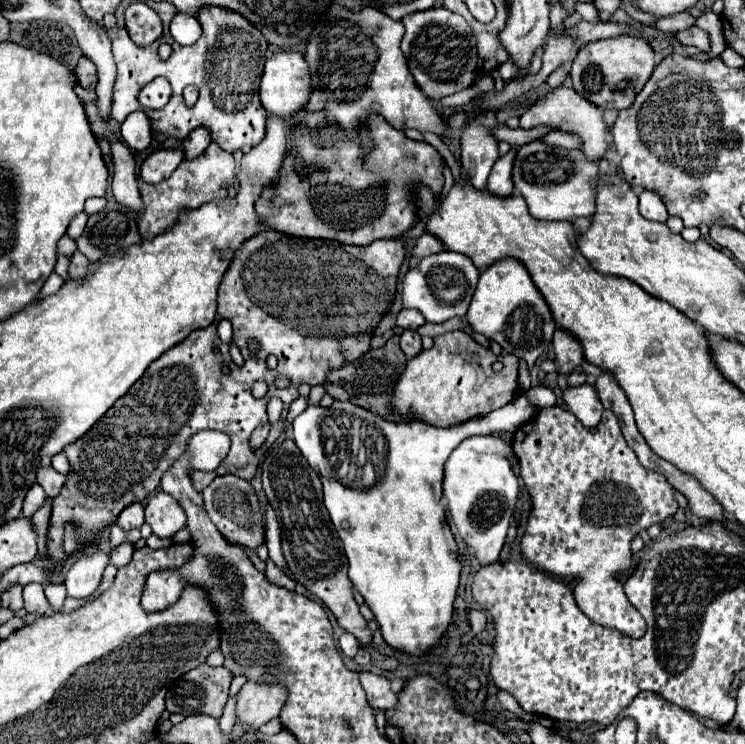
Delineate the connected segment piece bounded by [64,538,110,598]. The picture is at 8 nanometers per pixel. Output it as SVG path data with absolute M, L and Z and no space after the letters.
M109 539L102 540L100 544L90 547L88 556L80 556L72 568L64 576L64 586L68 590L68 596L72 598L88 598L92 596L98 586L102 572L109 564L110 546Z

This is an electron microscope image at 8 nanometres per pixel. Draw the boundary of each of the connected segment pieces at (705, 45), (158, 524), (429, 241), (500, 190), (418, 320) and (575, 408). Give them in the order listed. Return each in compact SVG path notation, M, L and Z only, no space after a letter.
M690 26L682 32L676 32L676 38L680 44L690 44L702 52L710 52L710 36L704 30L700 30L698 26Z
M158 492L146 504L146 522L158 538L172 538L186 526L186 514L170 494Z
M424 232L424 234L418 238L416 248L412 250L412 254L424 258L424 256L430 256L430 254L436 254L436 252L442 252L442 250L444 250L444 244L440 242L440 238L432 236L430 232Z
M510 150L506 156L498 158L490 176L488 176L488 186L486 190L494 196L508 198L514 194L514 184L512 184L512 160L514 160L516 150Z
M400 310L400 314L398 314L398 326L400 328L404 328L404 330L416 330L418 326L422 326L426 320L424 320L424 316L420 316L420 312L416 312L416 310Z
M582 384L576 388L568 388L564 392L564 402L568 410L586 426L598 426L600 416L604 412L600 398L596 396L596 388L592 384Z

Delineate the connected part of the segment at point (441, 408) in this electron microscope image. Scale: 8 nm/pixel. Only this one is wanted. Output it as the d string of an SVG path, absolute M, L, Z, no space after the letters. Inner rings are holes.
M462 330L446 332L434 338L430 350L414 356L398 378L392 396L392 408L398 414L414 412L432 426L452 426L508 404L518 394L518 358L512 354L496 356L490 348L480 346ZM500 360L504 368L494 372L490 364Z

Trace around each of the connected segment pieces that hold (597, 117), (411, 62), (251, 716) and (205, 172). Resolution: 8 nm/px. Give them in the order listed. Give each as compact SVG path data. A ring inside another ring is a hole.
M564 84L564 86L550 90L542 98L538 98L536 104L520 116L520 128L534 128L534 126L550 126L552 130L560 130L560 132L580 136L580 142L582 142L580 150L592 162L604 160L606 152L610 148L608 140L606 140L608 138L608 126L604 122L604 110L596 108L596 104L584 100L570 84Z
M434 6L430 10L404 16L402 24L406 28L406 34L402 38L402 52L416 84L428 98L440 100L472 86L476 78L474 68L478 62L478 54L476 50L472 50L472 30L462 16L442 6Z
M246 682L236 696L236 722L260 728L276 718L286 702L286 690L274 684Z
M210 144L198 158L184 160L168 180L154 184L154 186L140 180L140 194L142 194L142 200L146 206L144 214L138 218L140 236L144 240L152 240L158 234L162 234L164 230L172 228L184 208L196 210L204 202L226 198L228 186L234 184L234 172L236 172L234 156L224 152L220 146Z

